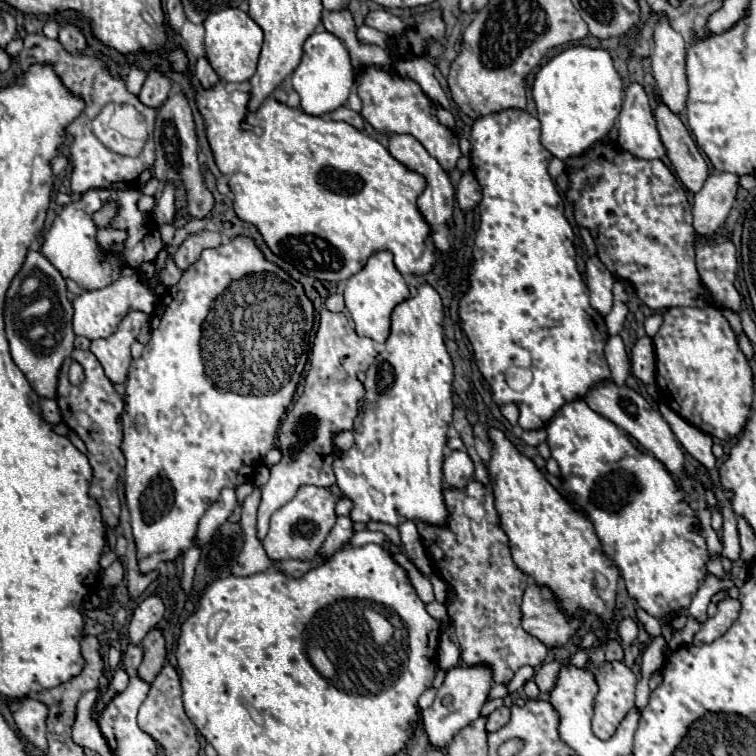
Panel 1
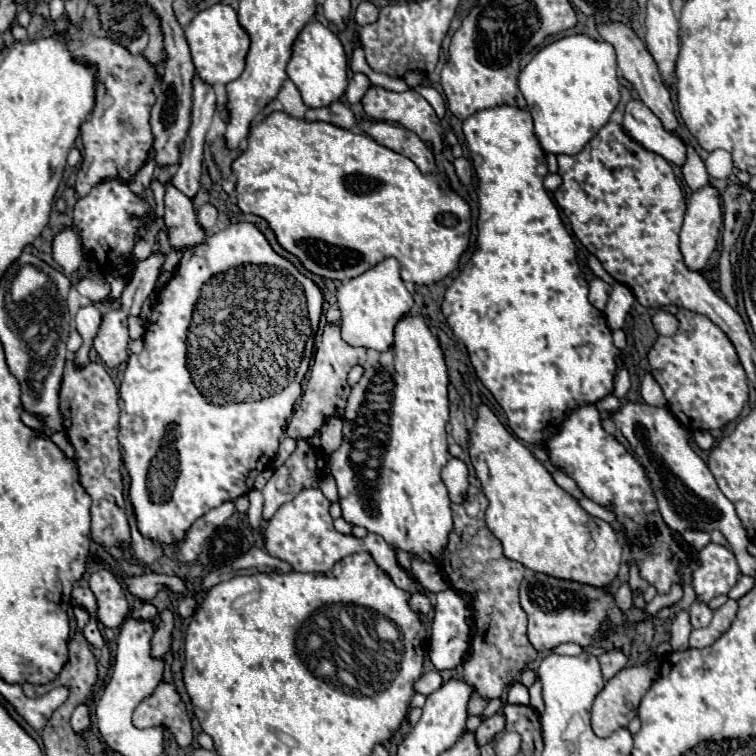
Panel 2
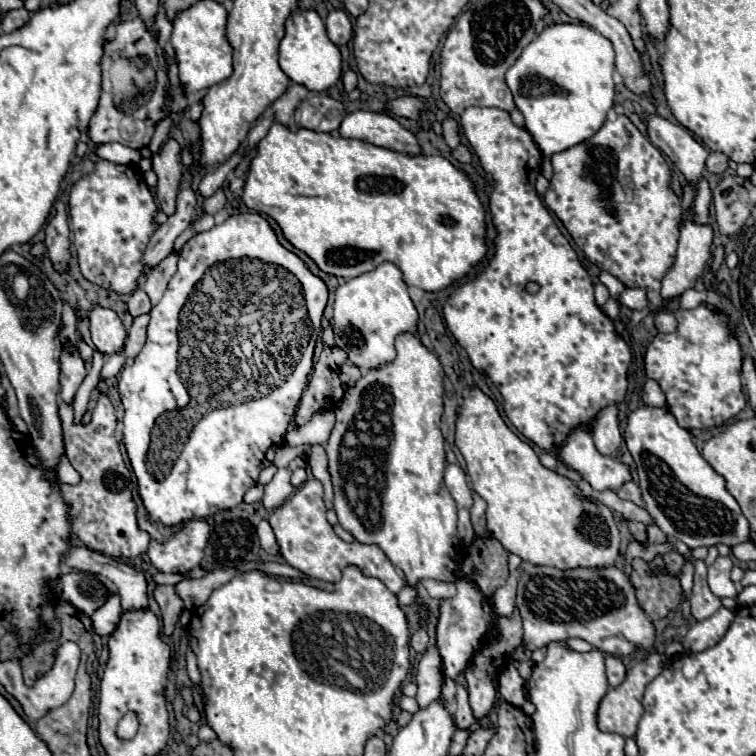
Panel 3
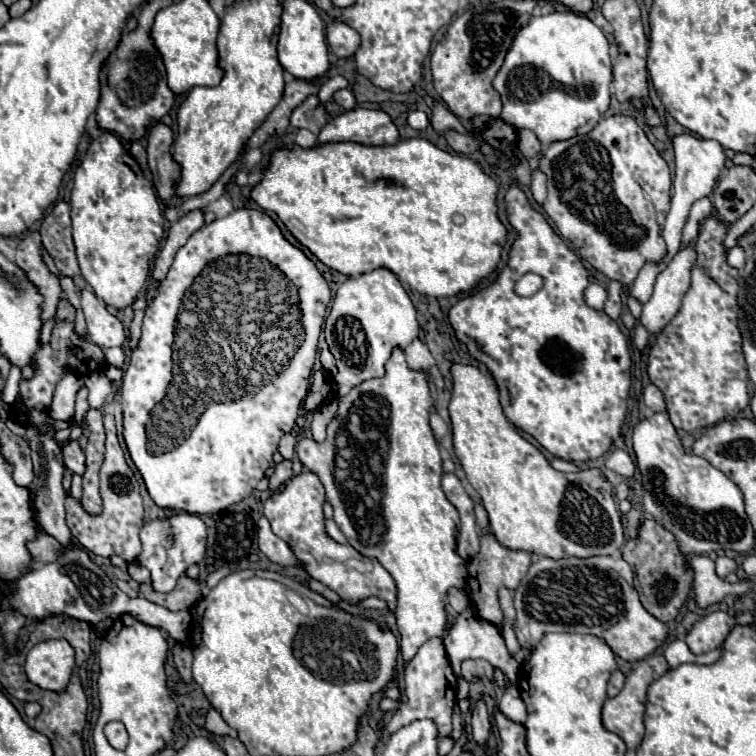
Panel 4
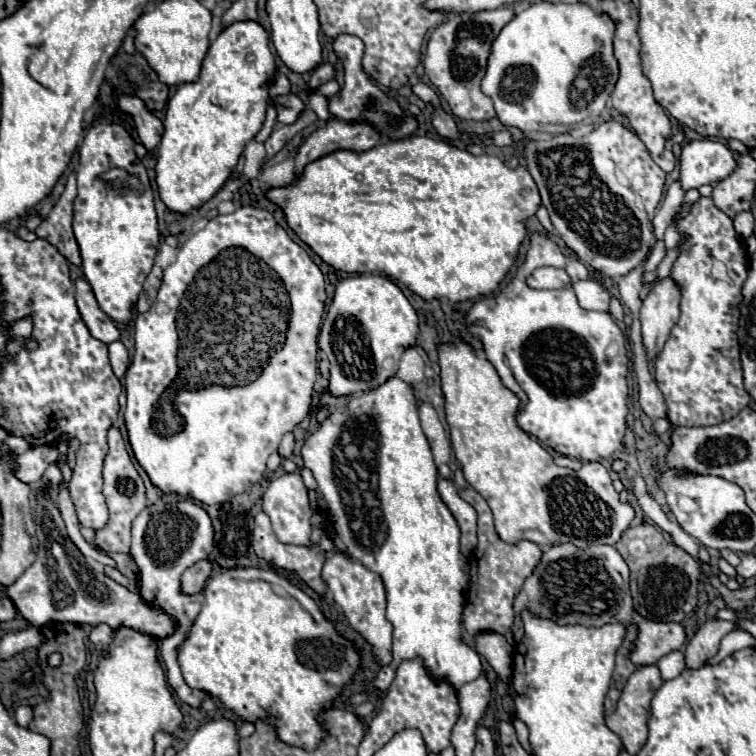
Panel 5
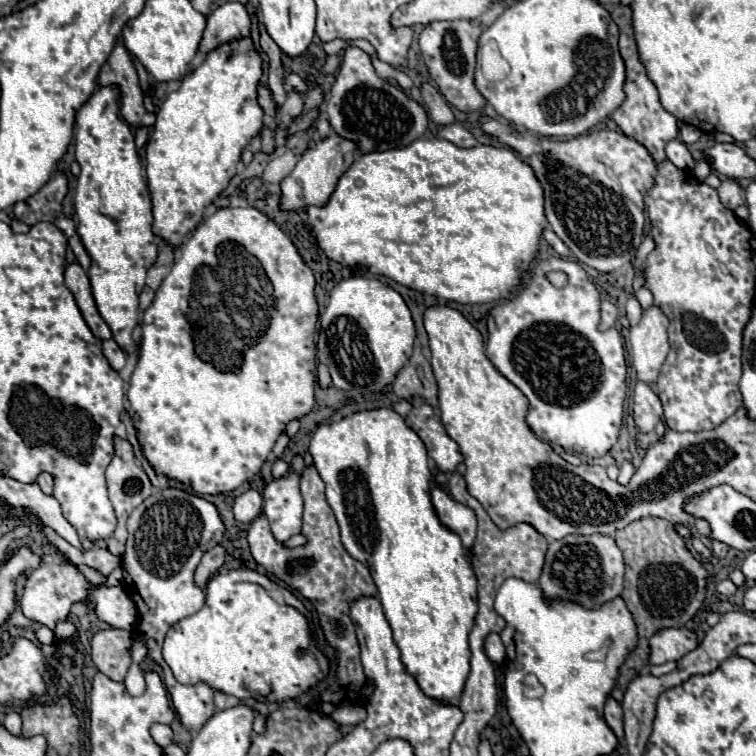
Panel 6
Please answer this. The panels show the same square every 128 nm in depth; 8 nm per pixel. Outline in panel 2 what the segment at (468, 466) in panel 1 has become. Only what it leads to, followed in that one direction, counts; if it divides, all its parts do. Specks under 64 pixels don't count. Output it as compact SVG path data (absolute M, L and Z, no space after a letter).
M450 458L448 464L442 468L442 480L450 492L450 500L454 504L462 504L468 492L468 468L462 460Z

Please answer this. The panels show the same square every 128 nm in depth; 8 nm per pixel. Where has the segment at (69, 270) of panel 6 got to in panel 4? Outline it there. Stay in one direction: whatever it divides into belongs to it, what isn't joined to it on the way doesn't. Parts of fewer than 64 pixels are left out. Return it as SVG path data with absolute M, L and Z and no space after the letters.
M84 290L80 294L80 306L86 318L88 336L94 344L100 344L102 348L122 346L126 340L123 324L108 311L102 300L94 296L94 292Z

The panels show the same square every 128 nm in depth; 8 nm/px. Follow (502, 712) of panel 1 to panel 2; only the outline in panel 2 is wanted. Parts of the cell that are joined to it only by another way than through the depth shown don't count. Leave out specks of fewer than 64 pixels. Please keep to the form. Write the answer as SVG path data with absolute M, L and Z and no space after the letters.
M494 714L492 718L484 720L476 732L474 732L474 738L476 738L476 744L478 746L484 746L488 744L490 740L494 740L500 732L504 732L504 716L502 714Z

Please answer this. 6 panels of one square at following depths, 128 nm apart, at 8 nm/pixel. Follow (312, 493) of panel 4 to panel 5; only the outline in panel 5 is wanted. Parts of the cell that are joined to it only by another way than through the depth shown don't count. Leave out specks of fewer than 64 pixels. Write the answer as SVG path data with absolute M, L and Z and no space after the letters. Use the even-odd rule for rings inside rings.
M298 472L294 474L282 474L278 478L272 478L264 496L262 496L262 510L270 516L274 534L280 542L284 544L298 544L298 546L308 546L310 544L310 504L308 504L308 490L300 478ZM330 552L328 560L324 564L322 576L334 596L334 602L342 608L344 616L352 624L352 628L366 638L366 642L372 646L374 658L380 666L390 664L392 660L392 633L393 626L386 620L386 596L384 596L384 584L380 576L376 576L372 570L364 568L360 562L350 560L344 556L344 552Z

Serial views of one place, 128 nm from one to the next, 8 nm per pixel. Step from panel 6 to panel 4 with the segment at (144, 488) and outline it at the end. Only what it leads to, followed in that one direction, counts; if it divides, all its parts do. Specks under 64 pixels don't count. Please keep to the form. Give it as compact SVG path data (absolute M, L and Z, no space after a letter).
M106 414L104 416L104 426L106 426L106 454L104 454L104 464L100 470L100 494L104 500L104 510L98 516L88 516L84 508L72 498L66 496L66 520L68 528L72 528L72 536L92 554L96 556L120 556L126 562L134 562L136 556L140 554L140 524L144 518L144 508L142 508L142 496L140 496L140 484L126 464L124 452L118 444L116 436L116 426L114 426L114 416Z

